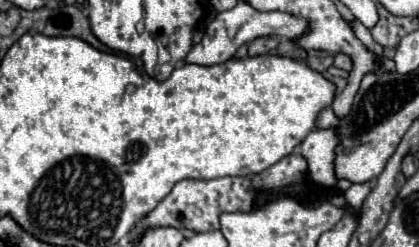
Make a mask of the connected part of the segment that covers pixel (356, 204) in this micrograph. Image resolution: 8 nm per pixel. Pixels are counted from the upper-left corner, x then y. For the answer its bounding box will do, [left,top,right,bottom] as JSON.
[344,181,372,213]

